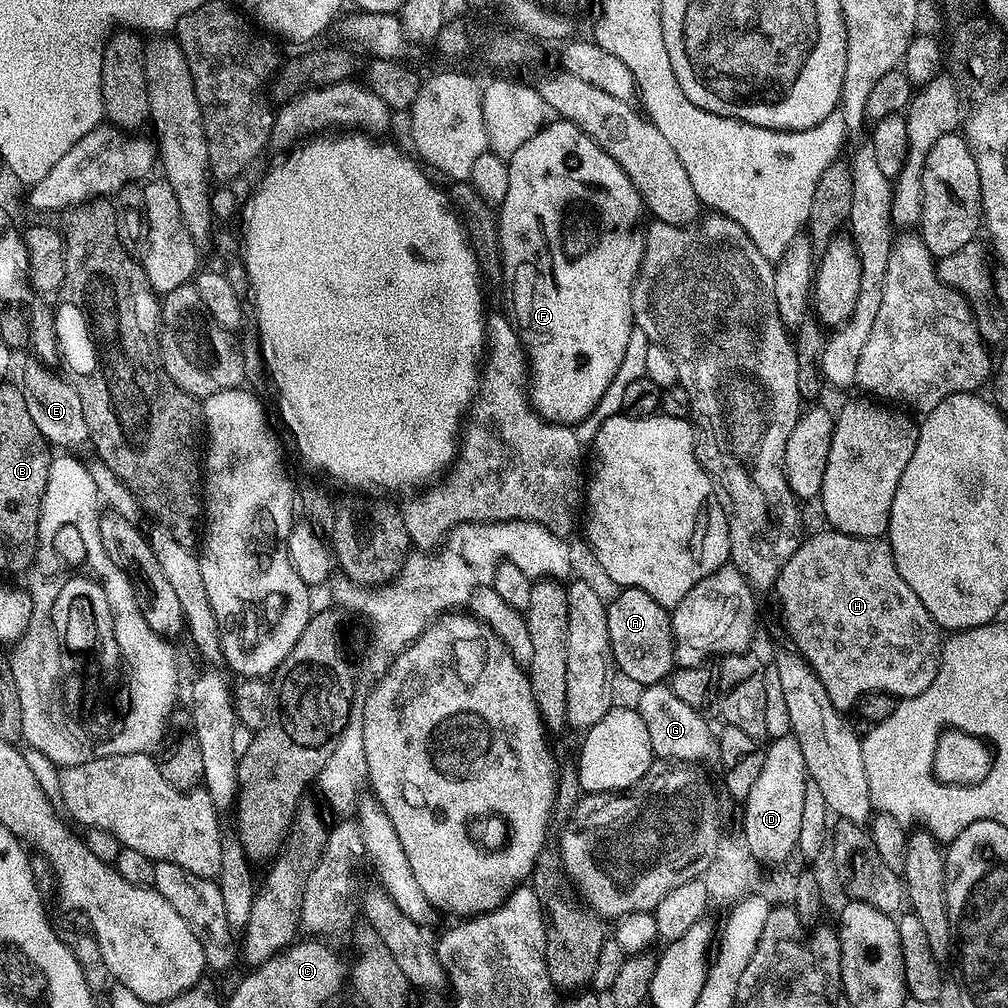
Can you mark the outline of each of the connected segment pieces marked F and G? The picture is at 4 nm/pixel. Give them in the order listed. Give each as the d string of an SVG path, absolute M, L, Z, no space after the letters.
M556 118L554 122L545 123L538 134L534 134L534 138L530 138L530 142L523 144L518 150L514 150L514 154L507 157L508 173L510 174L510 186L506 190L506 198L498 205L498 223L500 225L500 257L504 259L504 279L506 288L512 291L512 312L516 329L520 331L520 337L524 343L524 348L528 351L528 366L530 369L530 395L532 397L532 406L545 419L556 424L566 424L575 426L584 420L596 408L598 402L602 398L602 394L606 394L606 390L610 386L610 382L614 382L614 378L618 374L618 366L622 366L622 358L626 354L626 342L630 342L630 334L634 327L632 319L632 288L636 285L636 276L640 273L642 260L644 258L644 233L646 231L646 209L644 200L638 194L638 190L634 186L634 182L630 182L630 178L626 174L626 170L622 170L622 166L618 166L618 162L614 162L614 158L610 158L610 154L606 154L606 150L599 148L591 137L582 131L582 129L569 120Z
M667 683L650 684L639 689L640 697L634 701L634 707L639 712L642 722L646 722L646 730L650 733L650 746L657 757L666 760L687 760L689 762L703 761L703 756L714 748L714 732L708 729L708 724L701 713L694 711L686 702L680 701Z

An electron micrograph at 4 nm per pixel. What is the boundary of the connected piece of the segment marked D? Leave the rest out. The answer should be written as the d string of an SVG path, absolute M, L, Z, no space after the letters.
M783 736L772 740L769 745L764 748L762 774L758 774L758 782L754 782L750 794L742 801L746 843L750 854L764 866L780 864L791 852L797 851L802 802L805 801L806 782L810 778L795 736Z

